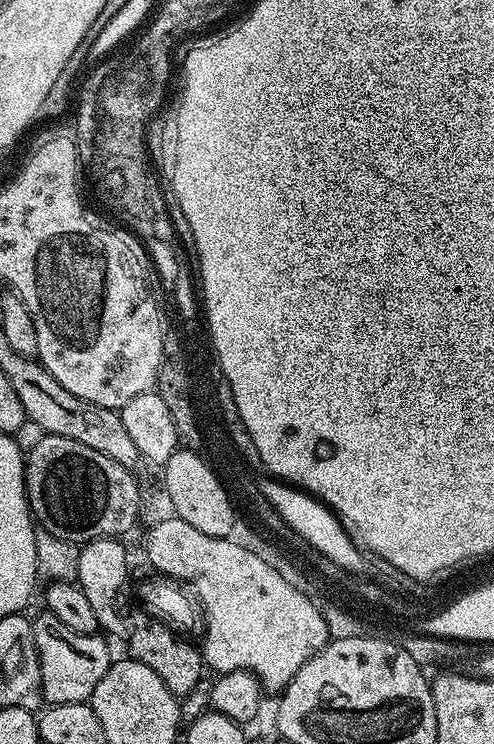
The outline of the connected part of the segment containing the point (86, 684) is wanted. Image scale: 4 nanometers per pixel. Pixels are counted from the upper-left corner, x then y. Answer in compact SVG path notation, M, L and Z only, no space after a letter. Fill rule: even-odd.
M41 611L40 617L32 620L34 646L38 646L38 662L42 666L42 694L49 705L83 704L91 701L94 686L102 682L102 674L114 662L114 655L108 649L100 634L83 636L78 630L70 630L50 611ZM72 644L84 644L84 652L79 652Z

